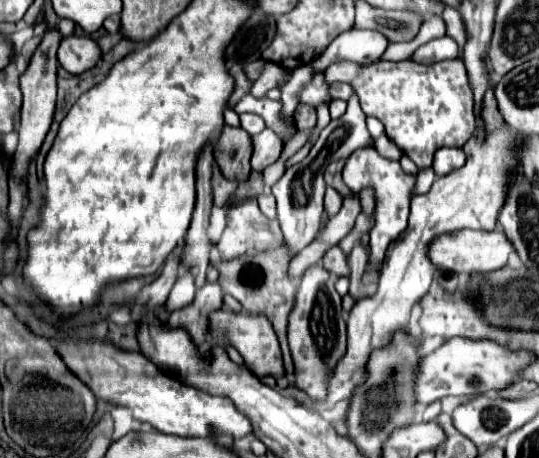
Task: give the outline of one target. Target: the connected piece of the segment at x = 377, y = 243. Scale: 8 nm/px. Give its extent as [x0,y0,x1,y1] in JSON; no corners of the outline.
[343,148,415,270]

